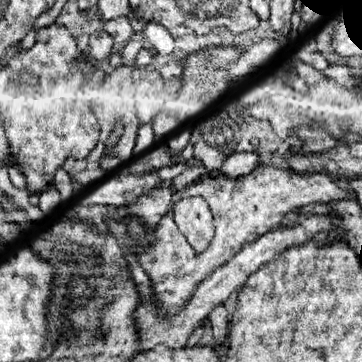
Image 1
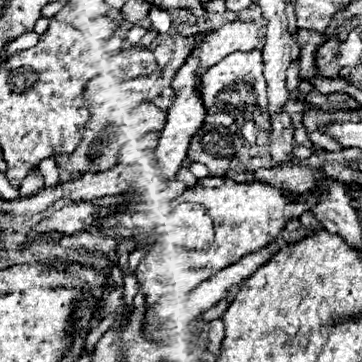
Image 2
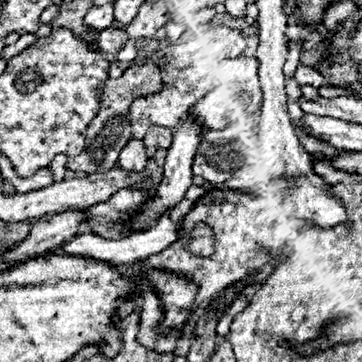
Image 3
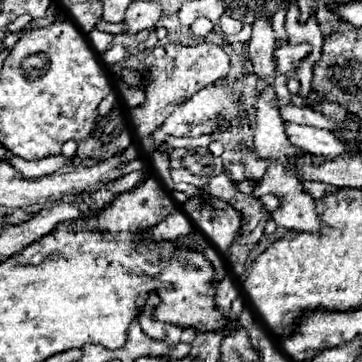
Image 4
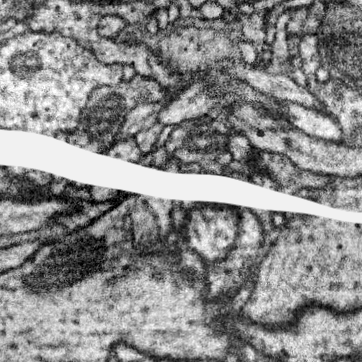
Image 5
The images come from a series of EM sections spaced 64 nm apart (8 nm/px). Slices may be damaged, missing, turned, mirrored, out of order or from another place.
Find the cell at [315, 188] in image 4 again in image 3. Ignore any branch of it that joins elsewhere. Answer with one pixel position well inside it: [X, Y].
[331, 176]

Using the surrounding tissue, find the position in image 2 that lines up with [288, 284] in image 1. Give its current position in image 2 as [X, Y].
[285, 286]

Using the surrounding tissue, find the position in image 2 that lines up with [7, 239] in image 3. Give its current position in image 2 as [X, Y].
[4, 238]

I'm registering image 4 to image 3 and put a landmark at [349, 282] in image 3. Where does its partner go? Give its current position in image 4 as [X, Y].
[348, 293]

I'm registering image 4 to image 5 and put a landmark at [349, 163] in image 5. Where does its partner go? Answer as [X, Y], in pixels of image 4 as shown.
[341, 171]

